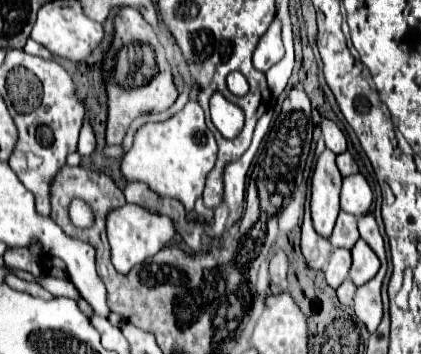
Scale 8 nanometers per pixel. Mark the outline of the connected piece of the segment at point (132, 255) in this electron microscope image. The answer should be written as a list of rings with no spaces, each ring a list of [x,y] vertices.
[[[124,204],[124,206],[108,212],[106,234],[108,234],[108,242],[110,242],[112,264],[118,272],[126,274],[132,266],[136,266],[138,262],[142,262],[142,260],[154,256],[158,250],[162,250],[176,236],[176,230],[168,216],[152,214],[136,204]]]

